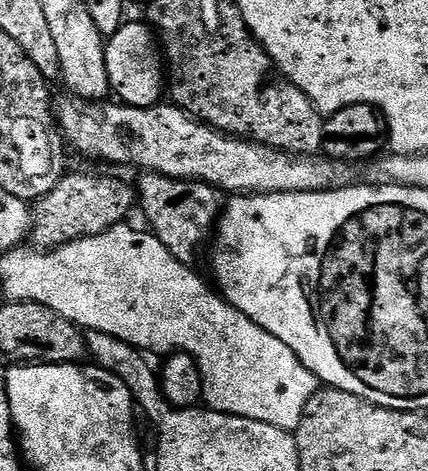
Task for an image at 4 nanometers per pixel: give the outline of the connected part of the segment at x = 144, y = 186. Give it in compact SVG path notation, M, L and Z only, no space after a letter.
M144 172L139 175L138 202L144 205L147 225L173 256L182 263L195 263L196 253L204 241L213 237L222 213L221 191L209 182L194 182L190 178L167 178L164 174Z

